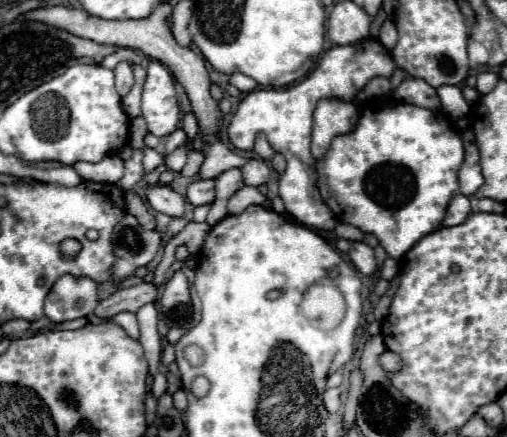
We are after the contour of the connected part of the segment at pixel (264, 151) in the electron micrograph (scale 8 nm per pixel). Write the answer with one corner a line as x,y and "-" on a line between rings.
264,136
256,140
256,146
254,146
254,152
256,152
256,154
258,154
260,158
264,158
264,160
270,160
270,158
272,158
272,154
274,154
274,150
270,148
270,144
266,142
266,138
264,138

